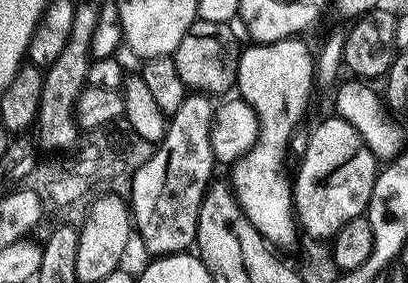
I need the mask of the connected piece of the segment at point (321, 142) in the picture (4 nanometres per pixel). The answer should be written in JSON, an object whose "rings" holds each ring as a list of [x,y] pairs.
{"rings":[[[330,116],[315,126],[299,175],[293,178],[293,197],[298,223],[311,240],[331,240],[349,224],[349,220],[366,215],[381,169],[375,163],[376,151],[343,118]]]}

